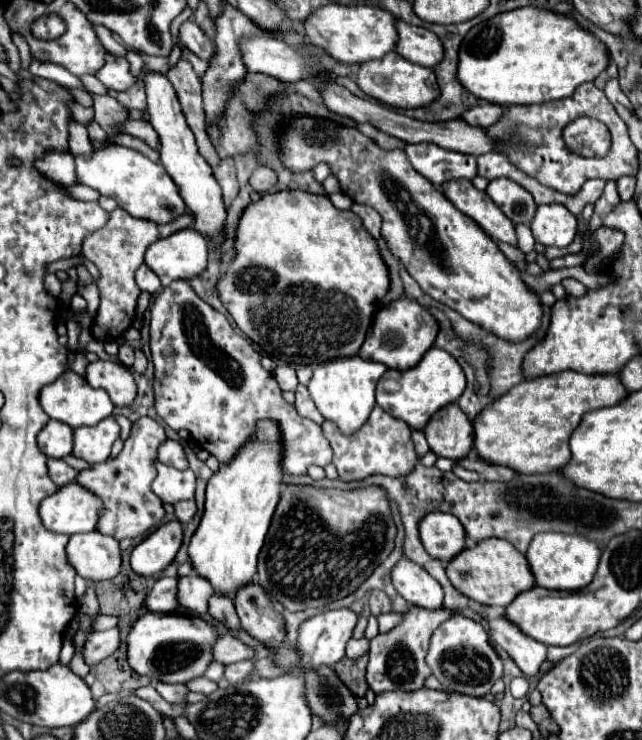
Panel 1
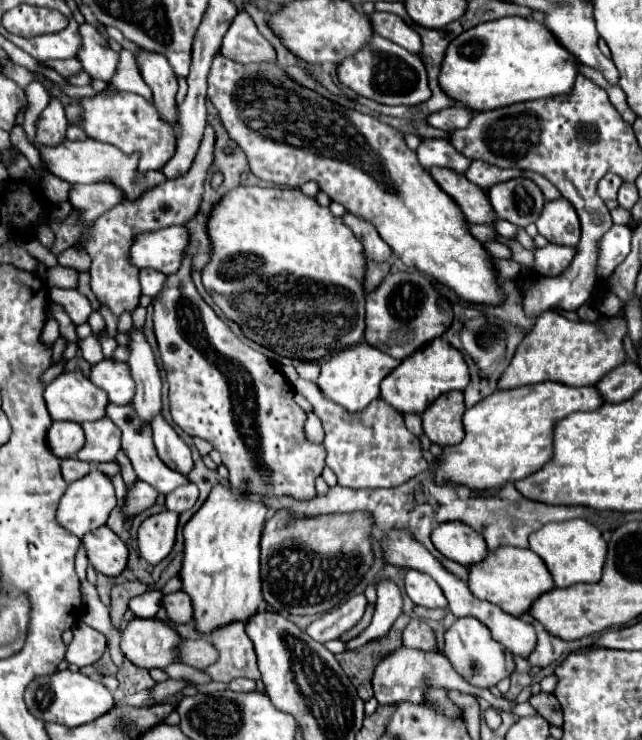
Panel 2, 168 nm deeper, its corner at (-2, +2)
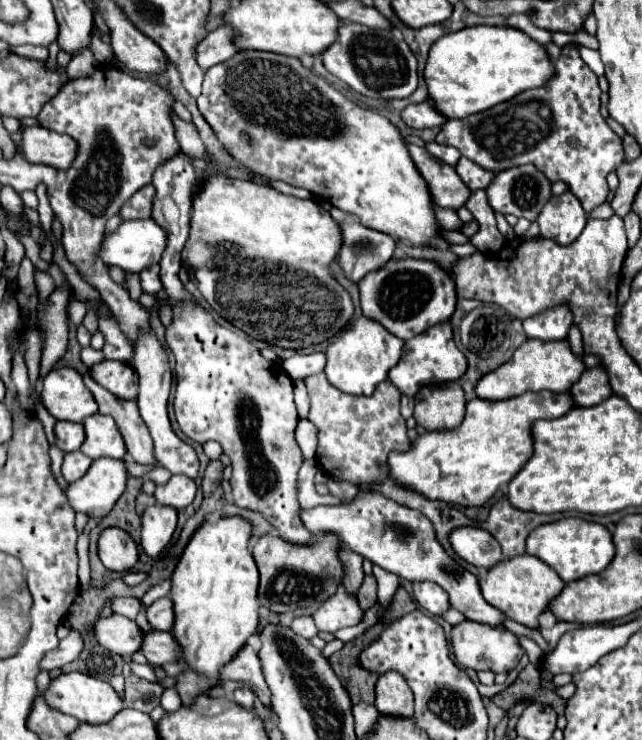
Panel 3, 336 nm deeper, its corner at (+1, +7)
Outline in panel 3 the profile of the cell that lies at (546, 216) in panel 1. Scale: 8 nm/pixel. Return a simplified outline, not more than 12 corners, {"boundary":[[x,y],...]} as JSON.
{"boundary":[[553,195],[537,217],[541,237],[569,245],[587,223],[579,199]]}

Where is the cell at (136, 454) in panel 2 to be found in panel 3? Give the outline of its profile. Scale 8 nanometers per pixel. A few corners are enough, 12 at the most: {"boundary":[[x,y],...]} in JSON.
{"boundary":[[83,375],[101,415],[111,415],[127,455],[155,467],[153,443],[133,399],[121,399]]}

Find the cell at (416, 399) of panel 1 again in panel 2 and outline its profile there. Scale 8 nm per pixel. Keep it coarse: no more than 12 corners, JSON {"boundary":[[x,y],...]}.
{"boundary":[[428,342],[382,380],[382,398],[422,414],[470,382],[462,352]]}

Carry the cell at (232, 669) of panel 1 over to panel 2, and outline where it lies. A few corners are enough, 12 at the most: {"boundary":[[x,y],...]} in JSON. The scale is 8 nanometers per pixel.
{"boundary":[[236,678],[228,684],[234,692],[252,692],[256,682]]}

